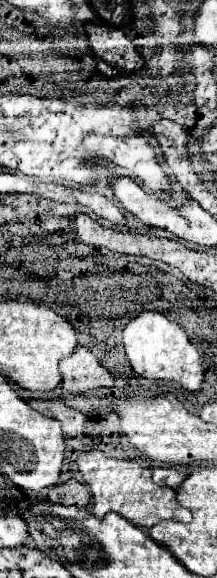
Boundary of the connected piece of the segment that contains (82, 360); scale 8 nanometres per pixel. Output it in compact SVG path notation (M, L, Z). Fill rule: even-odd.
M77 347L69 357L61 359L61 385L67 393L89 393L95 387L113 387L115 377L99 363L87 347Z

